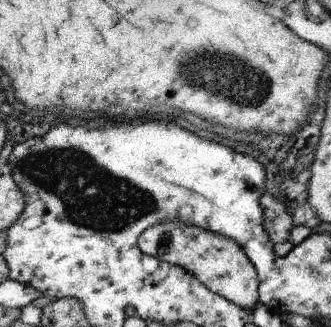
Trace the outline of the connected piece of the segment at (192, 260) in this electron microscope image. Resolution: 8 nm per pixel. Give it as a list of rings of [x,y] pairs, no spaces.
[[[167,220],[163,224],[145,228],[139,236],[137,246],[147,256],[153,256],[161,262],[167,262],[167,264],[187,270],[201,284],[205,284],[211,292],[223,296],[225,300],[229,300],[245,310],[253,310],[253,306],[259,302],[257,270],[251,264],[245,250],[235,240],[231,240],[227,236],[215,234],[201,226],[185,224],[181,220]]]

